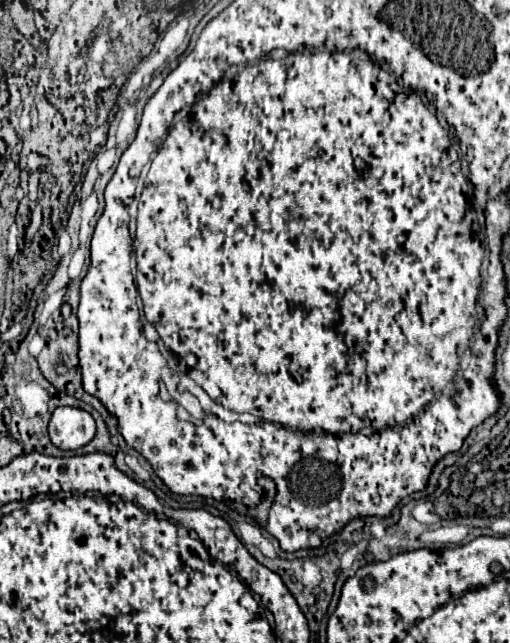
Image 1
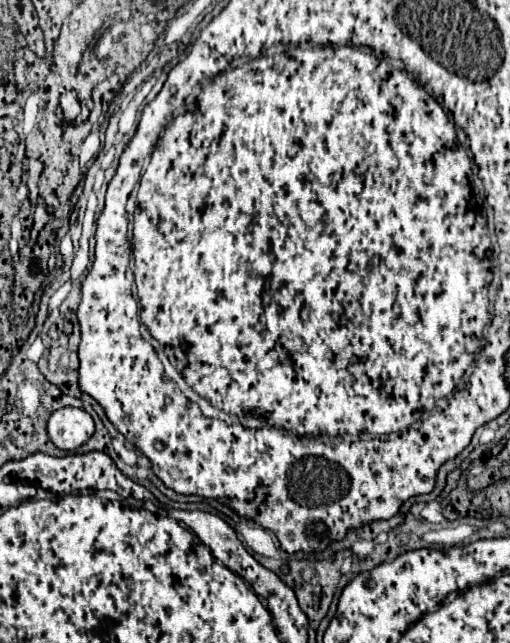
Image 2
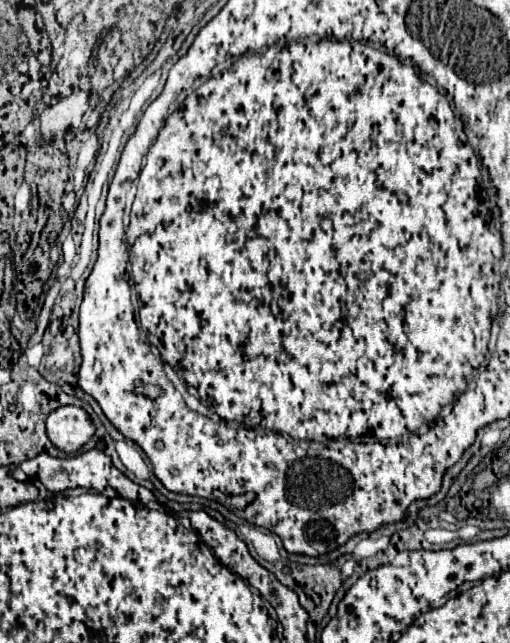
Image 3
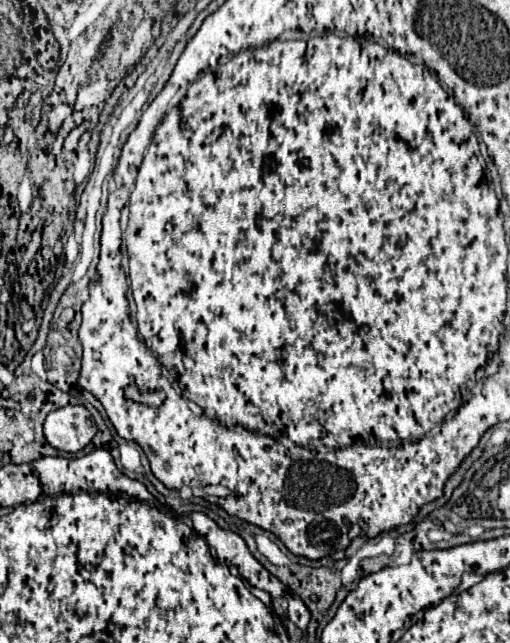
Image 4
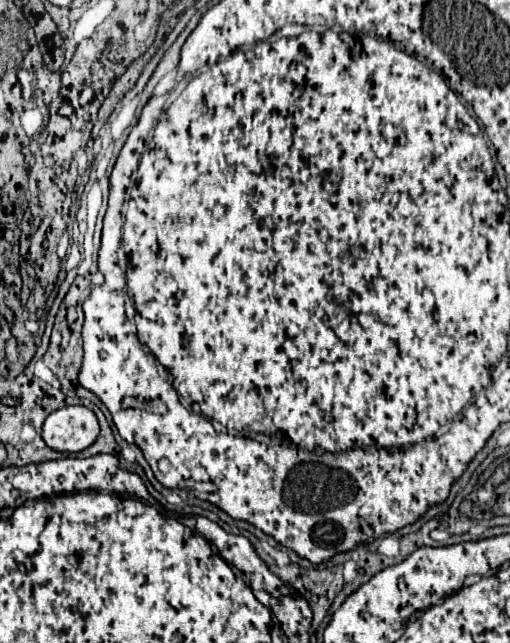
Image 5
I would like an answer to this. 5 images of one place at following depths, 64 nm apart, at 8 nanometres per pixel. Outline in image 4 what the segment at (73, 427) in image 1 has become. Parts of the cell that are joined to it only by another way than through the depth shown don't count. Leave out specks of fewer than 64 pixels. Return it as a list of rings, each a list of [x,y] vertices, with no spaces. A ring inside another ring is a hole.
[[[64,406],[48,414],[44,436],[56,450],[78,452],[96,436],[98,426],[84,406]]]

